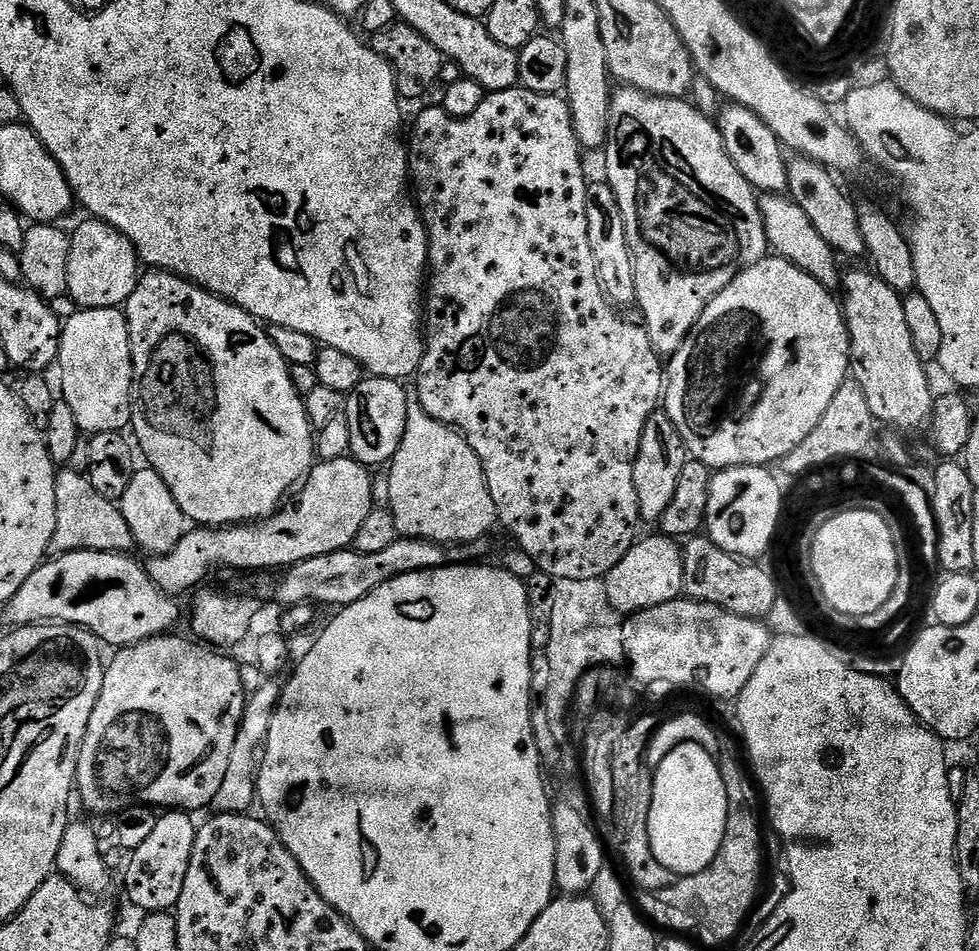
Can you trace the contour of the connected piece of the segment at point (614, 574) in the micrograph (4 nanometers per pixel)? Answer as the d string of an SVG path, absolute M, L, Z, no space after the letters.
M663 534L655 535L645 540L644 537L637 539L626 558L622 558L622 562L618 562L618 566L614 566L614 570L610 570L610 574L603 579L610 602L621 614L645 612L648 608L681 599L684 590L684 553L681 545Z

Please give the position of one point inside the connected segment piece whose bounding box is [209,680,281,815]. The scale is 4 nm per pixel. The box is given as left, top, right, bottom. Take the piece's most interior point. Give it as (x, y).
(237, 794)

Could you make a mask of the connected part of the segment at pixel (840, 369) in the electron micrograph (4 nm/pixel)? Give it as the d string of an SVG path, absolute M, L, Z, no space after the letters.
M765 258L754 266L744 268L706 306L706 310L698 318L698 322L692 327L692 333L682 342L682 346L670 357L666 364L666 383L662 397L662 408L667 413L670 422L678 426L679 436L689 453L689 457L702 462L709 470L722 468L736 468L742 465L754 465L765 467L770 462L783 461L786 454L794 450L818 426L822 414L830 407L834 394L838 394L838 386L842 386L844 380L849 379L850 365L852 362L852 339L848 336L848 324L844 321L842 304L836 300L829 289L823 288L810 274L798 270L788 260L779 258Z

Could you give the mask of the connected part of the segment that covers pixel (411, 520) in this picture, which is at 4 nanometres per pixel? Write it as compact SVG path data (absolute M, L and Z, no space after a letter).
M414 386L407 387L406 434L402 434L402 442L393 454L388 470L386 504L392 509L401 537L432 540L435 544L445 546L467 546L476 540L485 539L489 535L488 531L497 527L494 498L490 498L486 474L482 470L482 462L478 462L478 454L474 454L468 441L455 428L431 419L426 414Z

